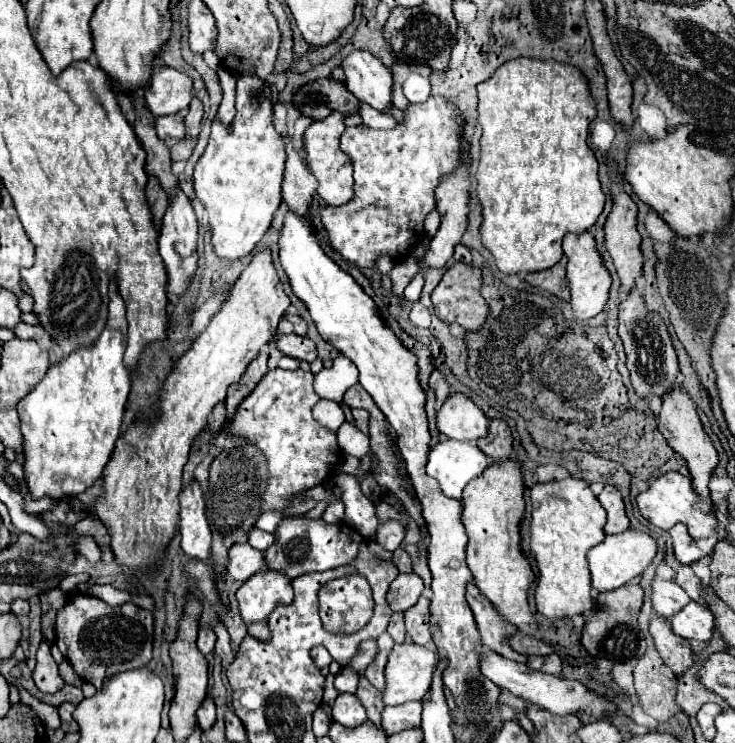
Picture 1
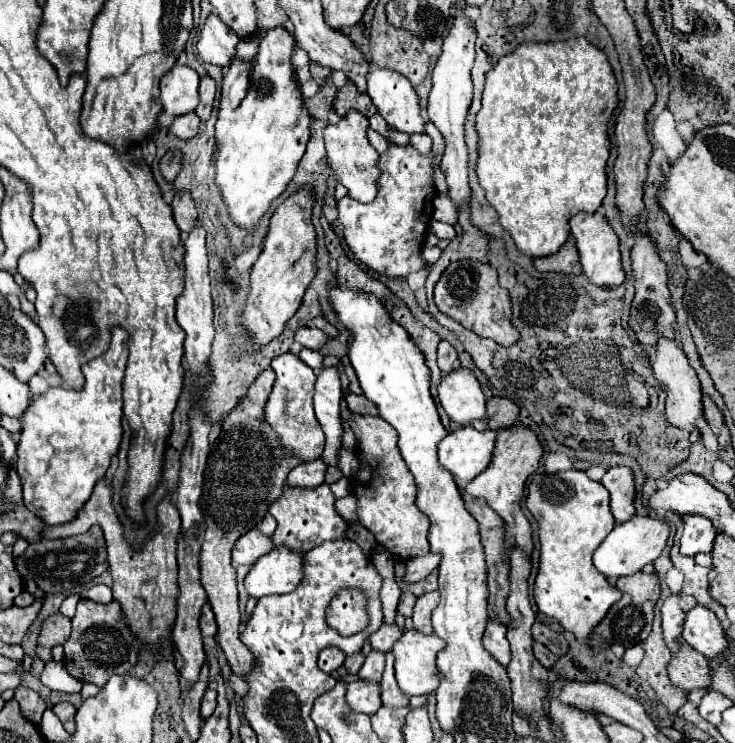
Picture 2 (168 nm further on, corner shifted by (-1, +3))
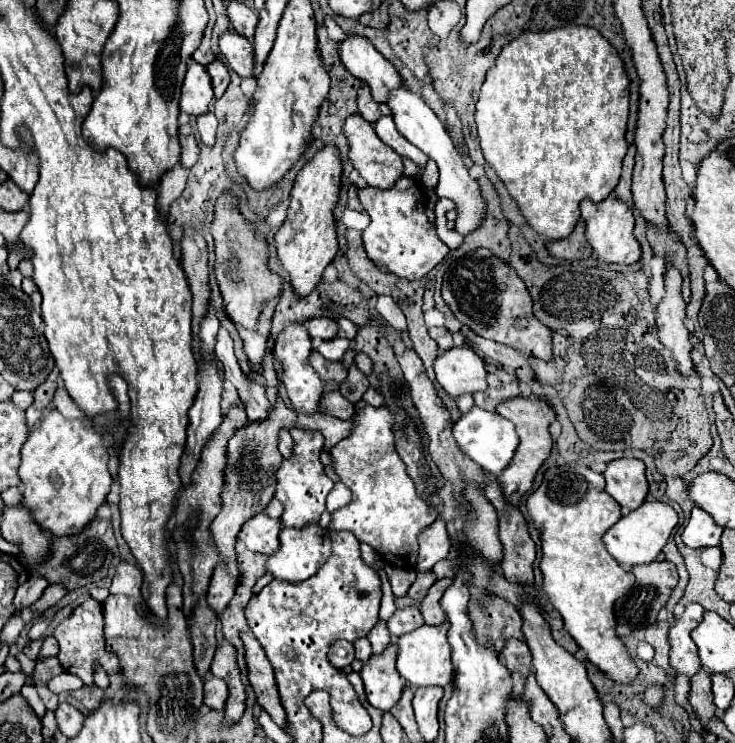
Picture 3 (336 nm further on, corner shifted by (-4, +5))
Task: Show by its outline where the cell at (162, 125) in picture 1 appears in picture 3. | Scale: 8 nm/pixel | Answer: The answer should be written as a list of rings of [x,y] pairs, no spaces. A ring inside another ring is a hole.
[[[206,112],[206,114],[200,114],[196,118],[196,130],[200,134],[200,140],[206,144],[206,146],[212,146],[214,144],[214,138],[216,138],[216,126],[218,126],[218,120],[214,114]]]

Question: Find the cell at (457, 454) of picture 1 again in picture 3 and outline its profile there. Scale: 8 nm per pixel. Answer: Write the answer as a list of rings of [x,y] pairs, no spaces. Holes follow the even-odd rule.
[[[476,406],[454,424],[452,434],[454,434],[454,440],[456,440],[458,448],[462,450],[462,454],[466,454],[470,460],[474,460],[478,466],[482,466],[486,472],[490,472],[494,476],[498,472],[502,472],[502,468],[506,468],[506,464],[514,456],[514,448],[518,446],[518,436],[516,436],[514,424],[510,424],[510,420],[498,416],[496,412],[486,412]]]

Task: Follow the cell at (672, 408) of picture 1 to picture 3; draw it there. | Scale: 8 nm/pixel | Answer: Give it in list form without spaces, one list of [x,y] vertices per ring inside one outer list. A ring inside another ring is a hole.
[[[668,268],[664,276],[666,284],[666,296],[660,302],[656,310],[656,326],[658,326],[658,338],[662,344],[670,350],[672,360],[676,364],[676,372],[680,376],[690,376],[694,372],[692,366],[692,342],[690,342],[690,332],[684,326],[684,316],[686,316],[686,302],[682,300],[680,286],[682,286],[682,276],[678,270]]]

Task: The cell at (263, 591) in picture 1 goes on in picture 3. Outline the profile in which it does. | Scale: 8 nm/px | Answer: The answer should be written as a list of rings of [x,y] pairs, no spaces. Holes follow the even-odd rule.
[[[282,528],[280,548],[266,562],[266,572],[282,582],[302,582],[314,576],[318,568],[330,556],[330,536],[326,530],[306,528],[306,532],[294,532],[294,528]]]

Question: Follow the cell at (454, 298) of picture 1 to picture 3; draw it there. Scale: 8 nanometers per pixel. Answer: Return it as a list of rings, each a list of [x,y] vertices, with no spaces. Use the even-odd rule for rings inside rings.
[[[478,248],[472,254],[456,260],[444,274],[442,298],[454,316],[478,336],[522,350],[534,358],[552,360],[552,334],[544,324],[534,320],[530,312],[532,300],[524,282],[504,260],[496,258],[490,250]]]

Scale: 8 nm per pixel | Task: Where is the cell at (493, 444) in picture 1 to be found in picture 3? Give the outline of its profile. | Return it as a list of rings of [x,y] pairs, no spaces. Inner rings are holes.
[[[494,370],[488,374],[488,390],[474,396],[474,404],[488,412],[494,412],[496,404],[500,404],[502,400],[516,398],[518,394],[520,394],[520,390],[518,390],[518,380],[516,380],[514,372]]]

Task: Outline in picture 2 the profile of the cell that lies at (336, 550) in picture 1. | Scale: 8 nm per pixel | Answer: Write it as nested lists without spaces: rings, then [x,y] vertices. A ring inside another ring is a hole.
[[[321,484],[315,490],[285,490],[279,500],[269,506],[269,512],[277,520],[277,530],[273,532],[275,546],[287,546],[293,552],[309,552],[311,548],[327,542],[345,538],[347,522],[335,512],[335,496],[329,484]]]

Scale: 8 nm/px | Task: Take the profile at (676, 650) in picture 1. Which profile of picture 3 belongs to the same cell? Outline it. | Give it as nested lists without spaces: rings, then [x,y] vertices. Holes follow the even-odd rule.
[[[700,668],[690,678],[690,706],[696,710],[700,718],[712,718],[714,706],[712,706],[712,674],[706,668]]]

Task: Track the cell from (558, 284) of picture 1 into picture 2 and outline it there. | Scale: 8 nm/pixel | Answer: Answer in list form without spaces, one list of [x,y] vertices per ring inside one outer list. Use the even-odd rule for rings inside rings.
[[[569,236],[567,242],[561,246],[557,254],[543,256],[535,260],[535,268],[541,272],[565,272],[565,274],[579,274],[581,264],[579,264],[579,252],[575,246],[575,238]]]

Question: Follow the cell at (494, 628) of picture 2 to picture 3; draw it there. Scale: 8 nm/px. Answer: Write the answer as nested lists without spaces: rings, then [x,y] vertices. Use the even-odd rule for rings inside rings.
[[[508,638],[502,650],[502,658],[504,658],[504,666],[510,672],[518,672],[522,678],[526,678],[532,670],[532,654],[526,646],[526,642],[516,640],[516,638]]]

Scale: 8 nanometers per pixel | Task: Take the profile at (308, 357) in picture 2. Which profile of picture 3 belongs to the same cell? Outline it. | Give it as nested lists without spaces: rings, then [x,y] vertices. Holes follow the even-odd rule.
[[[334,338],[334,340],[330,340],[330,342],[322,342],[322,344],[316,348],[316,352],[322,354],[326,360],[334,360],[334,362],[336,362],[336,360],[340,360],[340,358],[346,354],[348,346],[350,346],[350,340]]]

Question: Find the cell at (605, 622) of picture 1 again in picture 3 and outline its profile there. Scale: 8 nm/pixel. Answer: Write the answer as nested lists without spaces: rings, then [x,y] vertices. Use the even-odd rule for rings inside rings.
[[[652,562],[652,564],[632,568],[630,572],[636,576],[636,584],[626,596],[616,600],[614,614],[616,614],[618,624],[626,624],[632,630],[636,630],[636,628],[646,628],[650,624],[656,624],[658,612],[666,606],[666,600],[670,598],[670,594],[678,582],[678,572],[672,562]]]

